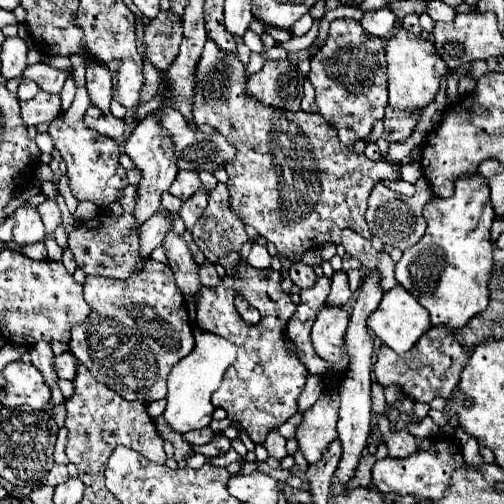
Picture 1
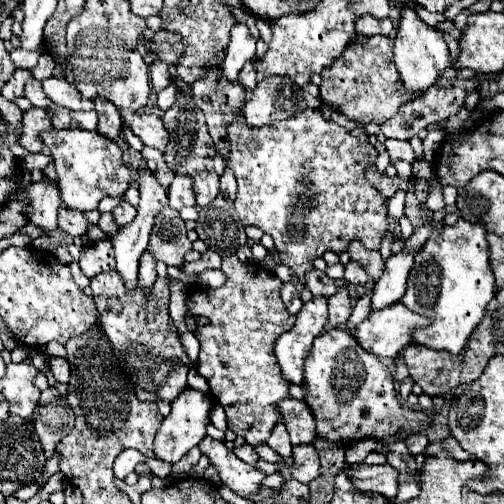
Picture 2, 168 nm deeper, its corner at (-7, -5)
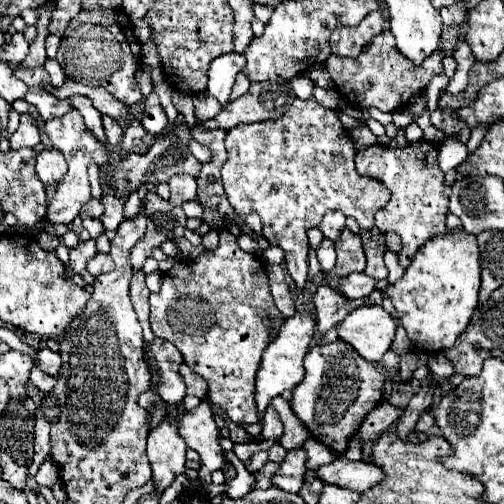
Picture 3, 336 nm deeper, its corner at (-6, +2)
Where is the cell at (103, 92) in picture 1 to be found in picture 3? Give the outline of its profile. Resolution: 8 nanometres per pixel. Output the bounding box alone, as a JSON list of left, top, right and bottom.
[103,117,123,145]

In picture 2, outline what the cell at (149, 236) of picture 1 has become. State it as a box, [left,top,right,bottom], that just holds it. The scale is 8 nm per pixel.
[140,250,156,288]

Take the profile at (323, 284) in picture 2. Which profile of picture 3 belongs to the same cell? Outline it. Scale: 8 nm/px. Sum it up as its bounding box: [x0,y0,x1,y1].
[341,273,377,299]

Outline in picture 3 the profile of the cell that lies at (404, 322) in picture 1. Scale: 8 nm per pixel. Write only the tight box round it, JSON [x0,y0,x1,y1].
[337,305,395,361]

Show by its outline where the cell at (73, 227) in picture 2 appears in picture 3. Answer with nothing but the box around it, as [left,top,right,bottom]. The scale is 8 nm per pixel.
[81,198,104,218]

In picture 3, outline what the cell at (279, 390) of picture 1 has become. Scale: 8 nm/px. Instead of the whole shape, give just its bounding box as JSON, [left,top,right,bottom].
[149,231,279,425]

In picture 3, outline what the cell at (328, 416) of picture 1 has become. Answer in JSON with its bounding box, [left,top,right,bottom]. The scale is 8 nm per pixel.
[271,449,305,493]

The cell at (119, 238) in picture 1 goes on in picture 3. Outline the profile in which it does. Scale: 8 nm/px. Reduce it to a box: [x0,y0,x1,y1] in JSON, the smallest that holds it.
[63,239,97,279]

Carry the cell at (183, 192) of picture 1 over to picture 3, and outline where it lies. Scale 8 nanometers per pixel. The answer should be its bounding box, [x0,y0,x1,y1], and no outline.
[169,175,197,205]

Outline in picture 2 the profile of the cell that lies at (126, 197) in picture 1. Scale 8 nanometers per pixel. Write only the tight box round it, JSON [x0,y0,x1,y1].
[114,200,136,226]

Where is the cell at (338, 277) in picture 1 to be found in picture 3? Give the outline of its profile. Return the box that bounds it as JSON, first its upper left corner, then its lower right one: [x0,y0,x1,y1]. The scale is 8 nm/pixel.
[313,285,374,335]

